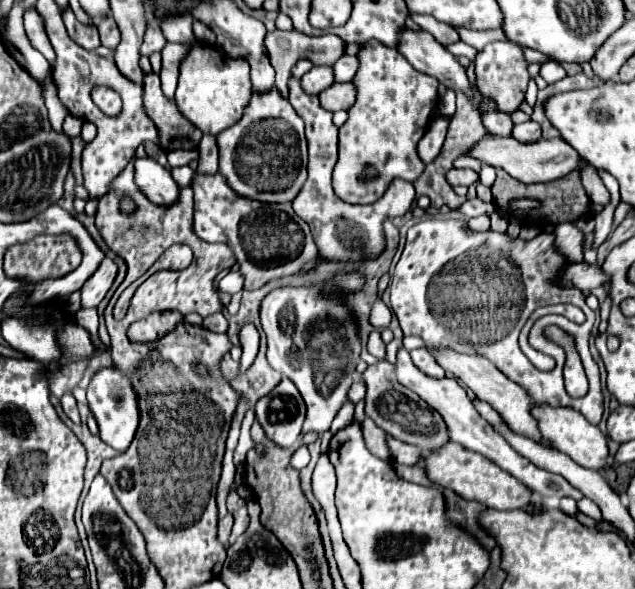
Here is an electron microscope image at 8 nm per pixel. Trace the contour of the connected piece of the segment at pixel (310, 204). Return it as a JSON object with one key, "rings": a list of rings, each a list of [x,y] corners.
{"rings":[[[289,80],[289,102],[297,110],[297,114],[305,120],[305,136],[309,142],[309,164],[307,172],[309,178],[299,192],[299,196],[293,200],[293,210],[305,218],[305,222],[311,226],[315,244],[319,248],[321,258],[331,262],[345,262],[345,264],[357,264],[363,260],[375,260],[381,256],[387,248],[387,238],[383,234],[383,222],[387,218],[403,216],[411,210],[415,202],[415,188],[407,180],[397,180],[389,190],[373,204],[349,204],[341,200],[333,190],[333,166],[337,158],[337,126],[331,120],[331,112],[323,110],[319,106],[317,96],[309,96],[301,90],[299,80]]]}

